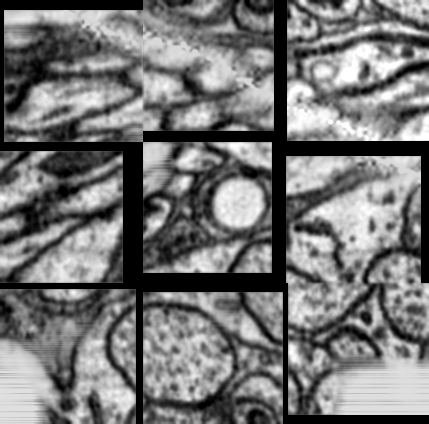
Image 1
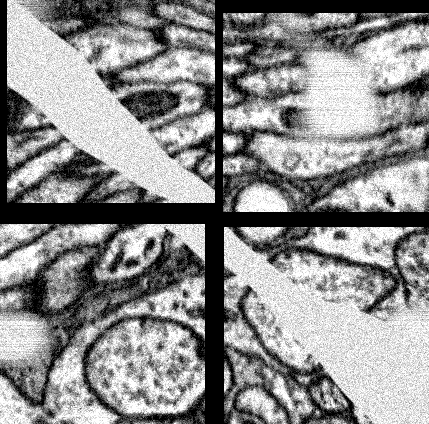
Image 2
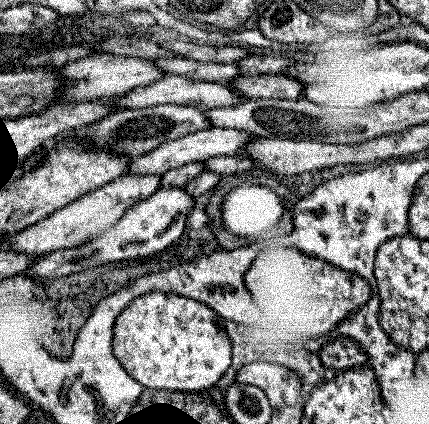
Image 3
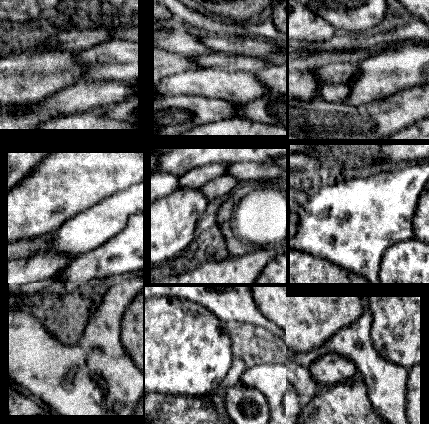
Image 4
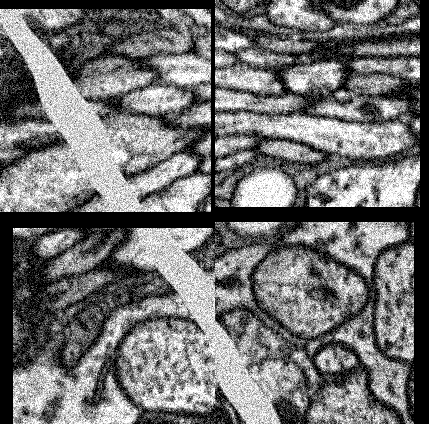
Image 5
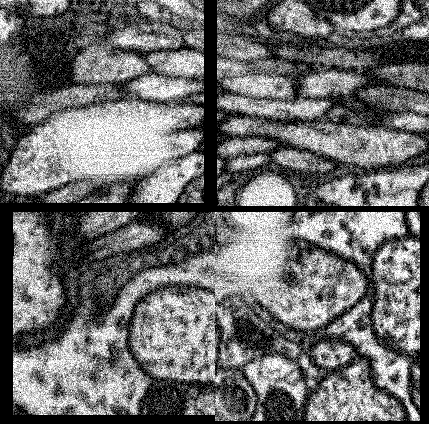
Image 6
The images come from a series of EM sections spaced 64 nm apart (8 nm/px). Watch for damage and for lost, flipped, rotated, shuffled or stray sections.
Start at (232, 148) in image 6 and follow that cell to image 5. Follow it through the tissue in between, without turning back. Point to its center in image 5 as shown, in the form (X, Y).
(222, 147)

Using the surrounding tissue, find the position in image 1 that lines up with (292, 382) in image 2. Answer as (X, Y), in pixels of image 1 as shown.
(306, 343)

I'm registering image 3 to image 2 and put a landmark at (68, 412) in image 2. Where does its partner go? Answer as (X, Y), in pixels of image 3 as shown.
(95, 378)

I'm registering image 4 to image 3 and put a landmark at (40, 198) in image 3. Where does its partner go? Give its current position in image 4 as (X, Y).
(47, 209)

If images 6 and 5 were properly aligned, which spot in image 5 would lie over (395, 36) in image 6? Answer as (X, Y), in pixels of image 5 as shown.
(396, 29)

